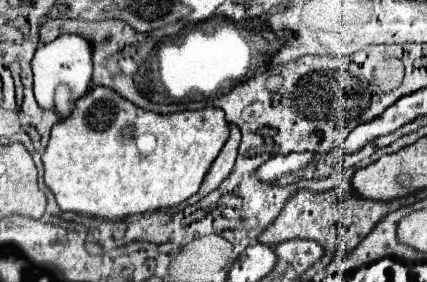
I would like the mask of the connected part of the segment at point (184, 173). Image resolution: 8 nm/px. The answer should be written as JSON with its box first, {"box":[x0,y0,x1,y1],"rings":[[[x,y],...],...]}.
{"box":[42,88,230,222],"rings":[[[92,88],[92,92],[76,102],[74,112],[66,120],[54,124],[50,142],[42,154],[44,182],[54,192],[60,210],[98,220],[114,222],[124,220],[126,216],[178,206],[200,190],[202,180],[228,140],[228,134],[230,128],[220,108],[156,114],[140,110],[118,94],[108,92],[108,88]]]}

